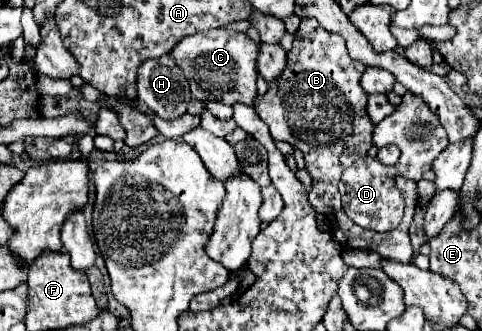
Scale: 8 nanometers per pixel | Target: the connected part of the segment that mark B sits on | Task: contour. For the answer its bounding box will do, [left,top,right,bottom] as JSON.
[256,18,418,262]

